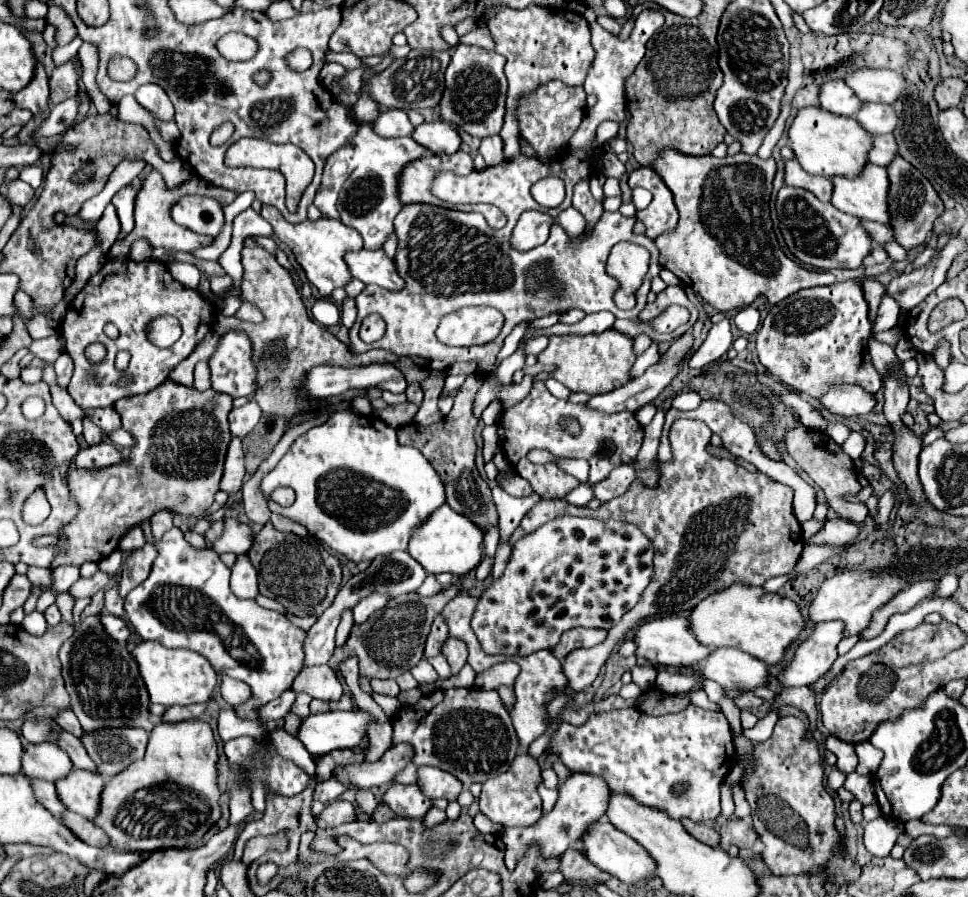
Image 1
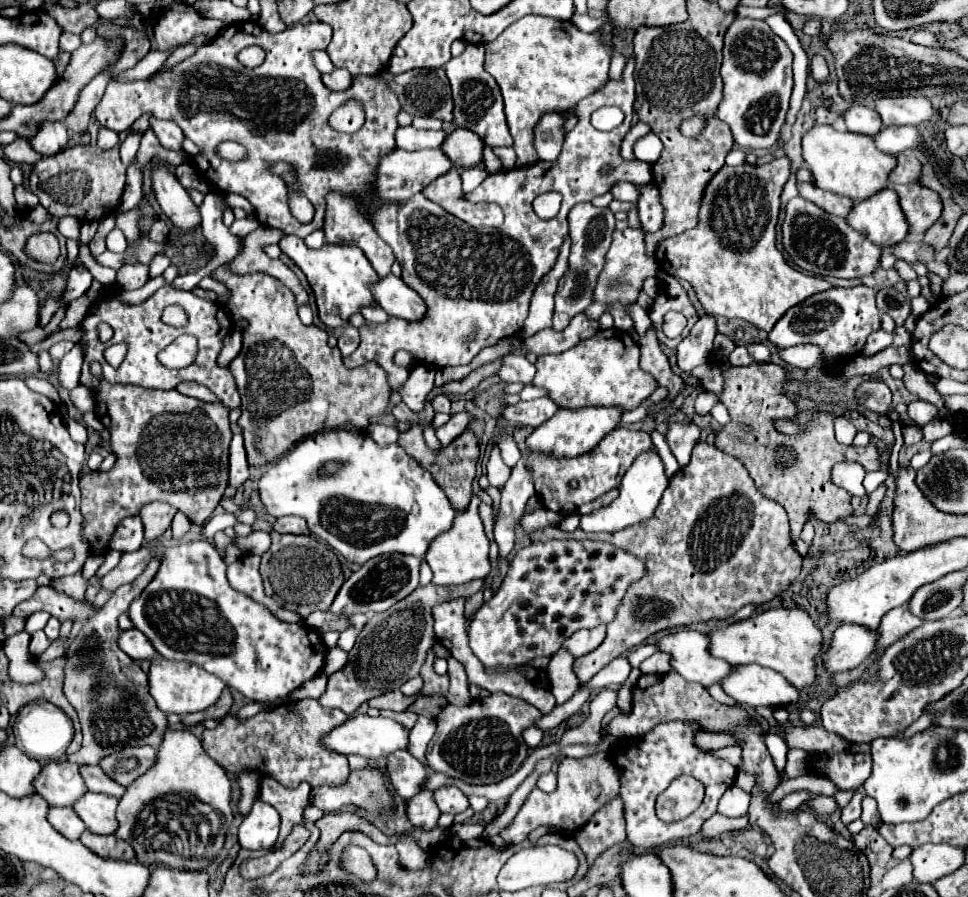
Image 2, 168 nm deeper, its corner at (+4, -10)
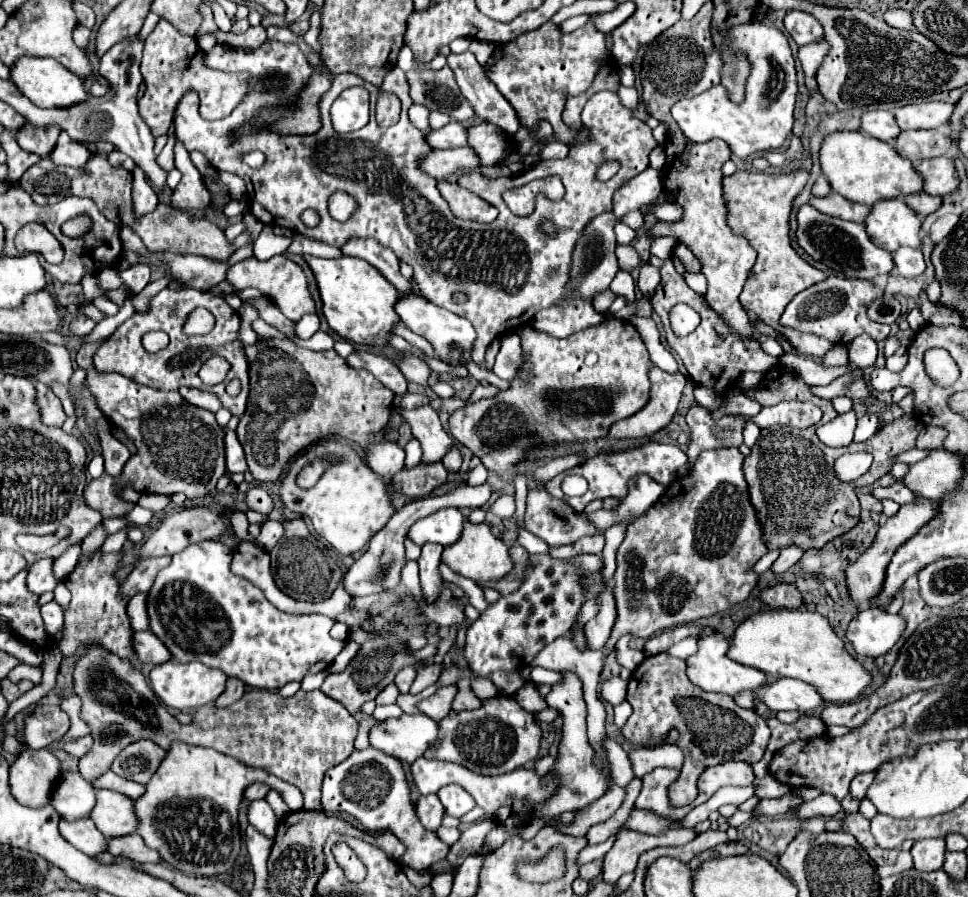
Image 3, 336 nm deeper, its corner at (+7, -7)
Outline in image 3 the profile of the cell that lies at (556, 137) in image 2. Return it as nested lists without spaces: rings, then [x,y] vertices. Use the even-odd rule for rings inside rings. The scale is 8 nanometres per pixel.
[[[548,143],[548,147],[544,147],[540,151],[542,159],[566,159],[568,157],[568,147],[560,145],[560,143]]]

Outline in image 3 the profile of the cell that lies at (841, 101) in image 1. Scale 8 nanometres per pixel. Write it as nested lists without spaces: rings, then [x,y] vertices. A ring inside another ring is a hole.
[[[870,111],[862,117],[862,131],[876,139],[892,143],[902,129],[898,127],[896,117],[890,111]]]

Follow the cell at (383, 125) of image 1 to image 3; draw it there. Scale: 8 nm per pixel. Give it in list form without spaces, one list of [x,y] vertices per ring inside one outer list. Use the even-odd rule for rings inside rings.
[[[452,119],[446,127],[432,131],[430,135],[424,135],[424,139],[434,149],[456,149],[468,145],[468,129],[462,123]]]

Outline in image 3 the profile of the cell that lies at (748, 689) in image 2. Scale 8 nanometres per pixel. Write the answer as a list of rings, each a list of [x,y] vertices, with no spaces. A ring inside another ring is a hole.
[[[798,679],[772,681],[770,687],[764,687],[764,691],[760,691],[760,695],[756,697],[774,711],[808,713],[826,705],[826,701],[814,685],[808,685]]]

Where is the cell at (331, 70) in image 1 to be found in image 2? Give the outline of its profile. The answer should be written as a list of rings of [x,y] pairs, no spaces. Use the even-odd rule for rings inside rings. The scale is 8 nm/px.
[[[325,52],[315,54],[315,66],[317,66],[317,70],[319,70],[321,74],[333,72],[333,64],[331,64],[331,60],[329,60],[329,56],[327,56]]]

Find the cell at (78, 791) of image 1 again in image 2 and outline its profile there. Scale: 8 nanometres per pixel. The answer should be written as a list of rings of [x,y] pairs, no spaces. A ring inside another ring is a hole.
[[[85,792],[73,804],[75,814],[85,822],[87,830],[93,834],[113,834],[115,832],[115,806],[117,800],[107,794]]]

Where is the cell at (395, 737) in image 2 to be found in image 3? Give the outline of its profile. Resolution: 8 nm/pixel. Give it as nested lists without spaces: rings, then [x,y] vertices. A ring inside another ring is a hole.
[[[420,711],[380,721],[370,731],[370,745],[404,763],[414,763],[436,739],[438,723]]]

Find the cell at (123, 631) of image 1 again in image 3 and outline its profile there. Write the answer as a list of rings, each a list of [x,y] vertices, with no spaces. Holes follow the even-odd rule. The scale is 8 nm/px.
[[[138,631],[134,639],[136,657],[146,665],[162,665],[168,659],[172,659],[172,653],[164,647],[160,639],[152,631]]]

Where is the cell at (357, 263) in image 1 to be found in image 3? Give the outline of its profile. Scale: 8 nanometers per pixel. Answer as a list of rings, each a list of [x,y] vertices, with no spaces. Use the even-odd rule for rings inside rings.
[[[412,293],[412,295],[402,295],[400,301],[396,303],[396,313],[400,315],[402,323],[416,335],[422,335],[434,349],[434,353],[448,365],[458,367],[464,365],[466,361],[470,361],[470,353],[472,353],[472,345],[476,341],[476,331],[472,327],[472,323],[464,317],[458,317],[446,309],[436,307],[434,303],[426,301],[424,297]]]

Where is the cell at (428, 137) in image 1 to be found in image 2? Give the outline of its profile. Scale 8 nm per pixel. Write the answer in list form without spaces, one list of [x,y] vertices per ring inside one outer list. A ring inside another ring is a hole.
[[[457,128],[443,140],[441,150],[455,164],[455,168],[471,168],[481,162],[483,142],[477,134],[471,134],[471,130]]]

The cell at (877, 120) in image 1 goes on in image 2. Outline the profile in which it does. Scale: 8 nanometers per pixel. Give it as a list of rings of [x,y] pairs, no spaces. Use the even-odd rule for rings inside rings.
[[[883,126],[871,136],[875,146],[885,154],[899,154],[909,148],[919,148],[921,138],[913,126]]]

